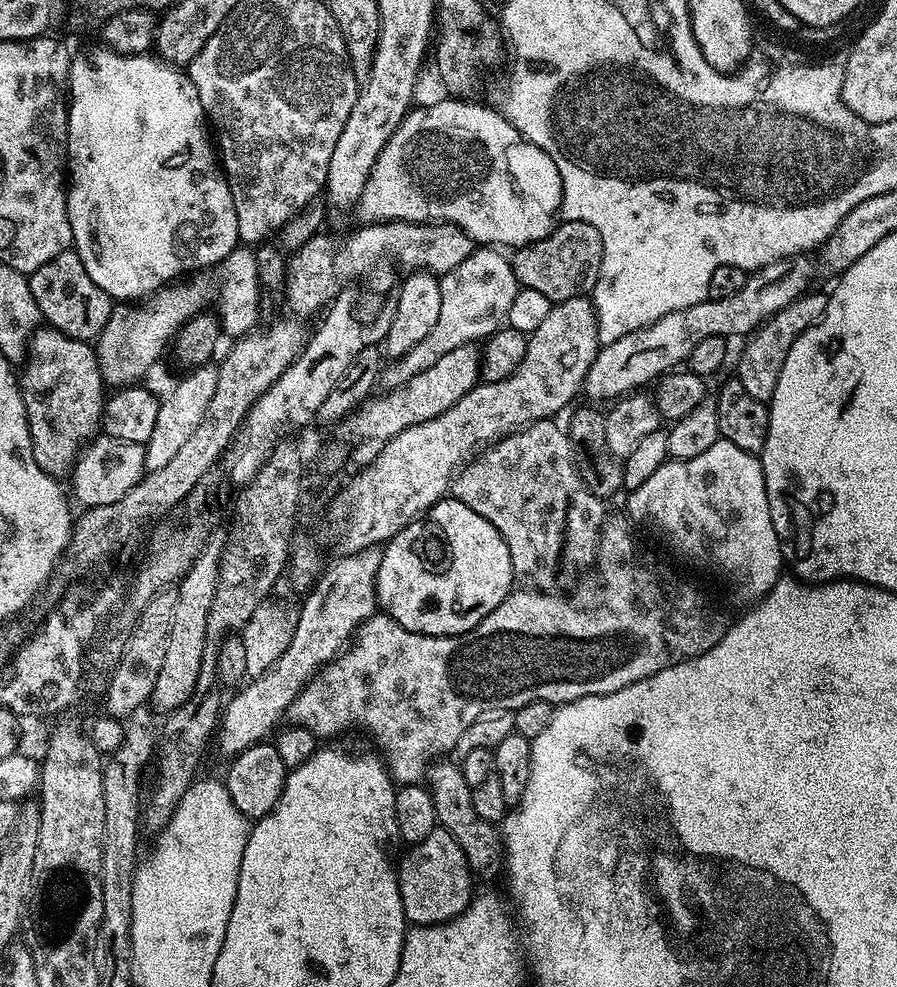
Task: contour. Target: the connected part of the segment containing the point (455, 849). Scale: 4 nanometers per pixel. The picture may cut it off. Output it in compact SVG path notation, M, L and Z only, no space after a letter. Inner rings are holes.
M438 826L427 838L411 845L407 851L404 861L401 859L398 864L405 921L412 926L447 924L455 916L462 915L474 899L474 873L468 867L466 854L462 854L462 846L454 842L446 829Z

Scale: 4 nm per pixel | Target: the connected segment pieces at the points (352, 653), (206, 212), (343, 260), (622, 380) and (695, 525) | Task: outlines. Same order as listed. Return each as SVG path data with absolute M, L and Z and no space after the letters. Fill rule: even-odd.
M609 515L600 527L600 541L596 547L594 561L596 588L577 587L575 589L575 592L577 591L576 597L573 600L567 600L567 595L564 594L537 592L535 590L513 590L495 610L486 614L486 618L482 618L482 622L478 622L478 626L474 626L468 632L463 632L457 636L418 634L406 630L401 624L394 622L383 614L371 616L360 627L360 631L356 633L348 647L335 660L331 660L329 664L324 665L320 671L312 675L308 685L300 691L298 698L289 706L286 713L287 723L297 728L310 730L317 738L340 736L343 732L350 731L351 728L361 728L362 731L369 732L372 735L373 742L380 747L378 749L379 755L397 785L419 784L427 777L429 767L433 762L447 757L455 749L458 738L462 738L462 733L466 731L466 726L470 726L482 716L497 712L515 713L517 708L526 706L530 702L546 702L553 706L559 706L568 704L571 700L577 700L578 698L617 692L634 682L658 674L658 670L666 670L683 660L693 660L695 656L700 656L706 650L710 650L725 634L726 623L724 624L723 614L708 601L707 594L698 585L691 584L690 581L683 580L680 576L675 576L670 569L663 568L656 560L651 560L636 545L629 521L623 515L620 516Z
M107 46L100 48L84 48L72 56L72 65L68 71L68 154L67 167L70 169L70 183L67 185L68 217L72 227L72 242L75 252L82 258L82 266L86 266L86 274L116 302L136 302L141 298L151 297L183 272L192 272L195 268L208 268L219 265L241 243L238 234L238 214L234 210L234 198L230 194L228 177L224 175L218 163L218 152L206 123L204 107L198 98L198 90L188 76L167 60L161 60L155 54L127 56Z
M389 220L387 224L366 224L357 229L337 248L332 248L330 237L317 234L297 252L291 253L282 296L288 299L288 308L292 311L289 313L293 317L305 318L314 315L316 311L319 313L352 286L347 284L370 275L372 268L380 268L391 260L401 264L404 270L431 272L441 277L454 270L454 266L458 266L458 262L462 262L474 250L474 241L453 224L411 224Z
M801 254L776 260L765 268L755 269L745 279L742 290L738 290L738 294L730 294L730 298L707 299L694 306L686 306L686 310L674 310L658 318L658 322L642 326L618 338L618 342L603 345L586 374L583 395L588 395L592 402L615 401L643 389L640 388L643 384L648 384L651 380L652 384L665 374L679 369L687 361L690 350L694 350L694 346L698 346L698 342L703 342L706 338L747 337L775 312L790 306L790 302L805 295L813 287L811 259L813 260L811 255Z
M721 438L710 446L710 450L698 454L698 458L669 459L668 463L658 466L658 470L654 470L654 475L646 478L642 486L631 489L627 495L626 516L633 525L641 524L646 531L653 532L674 555L709 564L732 587L738 599L758 601L781 579L785 567L784 555L780 552L778 534L770 518L764 471L753 453L738 450L734 442Z

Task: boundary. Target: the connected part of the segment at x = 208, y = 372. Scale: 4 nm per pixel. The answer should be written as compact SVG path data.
M215 363L203 364L187 373L185 380L180 380L172 388L172 393L161 399L158 410L158 423L154 426L154 434L150 434L144 450L144 466L148 472L162 470L162 466L170 466L174 454L190 439L190 434L198 430L198 422L202 422L206 410L210 407L210 398L214 398L214 390L218 387L218 367Z

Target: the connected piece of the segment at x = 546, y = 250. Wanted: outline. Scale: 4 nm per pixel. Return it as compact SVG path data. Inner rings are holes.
M564 220L546 238L515 249L512 269L520 288L539 290L548 300L559 302L591 293L600 276L603 253L602 238L594 226L581 220Z

